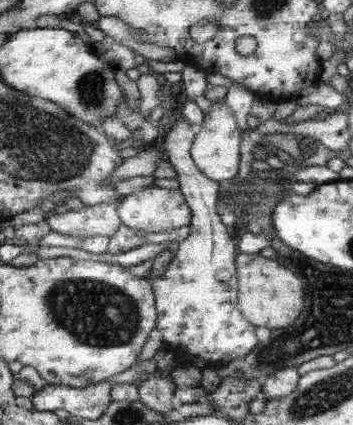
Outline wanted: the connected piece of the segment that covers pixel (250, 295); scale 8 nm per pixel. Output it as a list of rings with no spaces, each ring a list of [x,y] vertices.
[[[241,251],[237,252],[237,266],[240,289],[238,306],[254,326],[265,326],[274,330],[297,322],[306,304],[302,282],[296,272],[292,272],[275,258]]]

